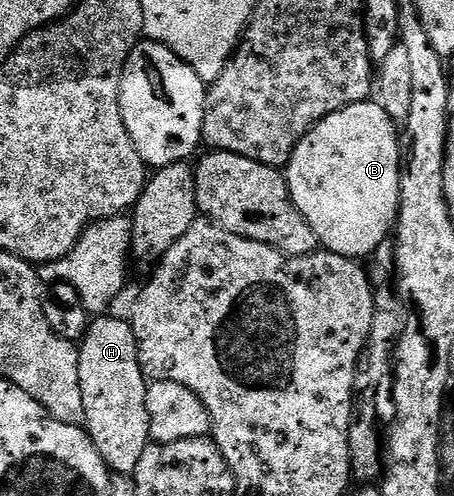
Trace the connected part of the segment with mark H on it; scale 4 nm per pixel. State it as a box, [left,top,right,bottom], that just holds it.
[78,316,152,475]

